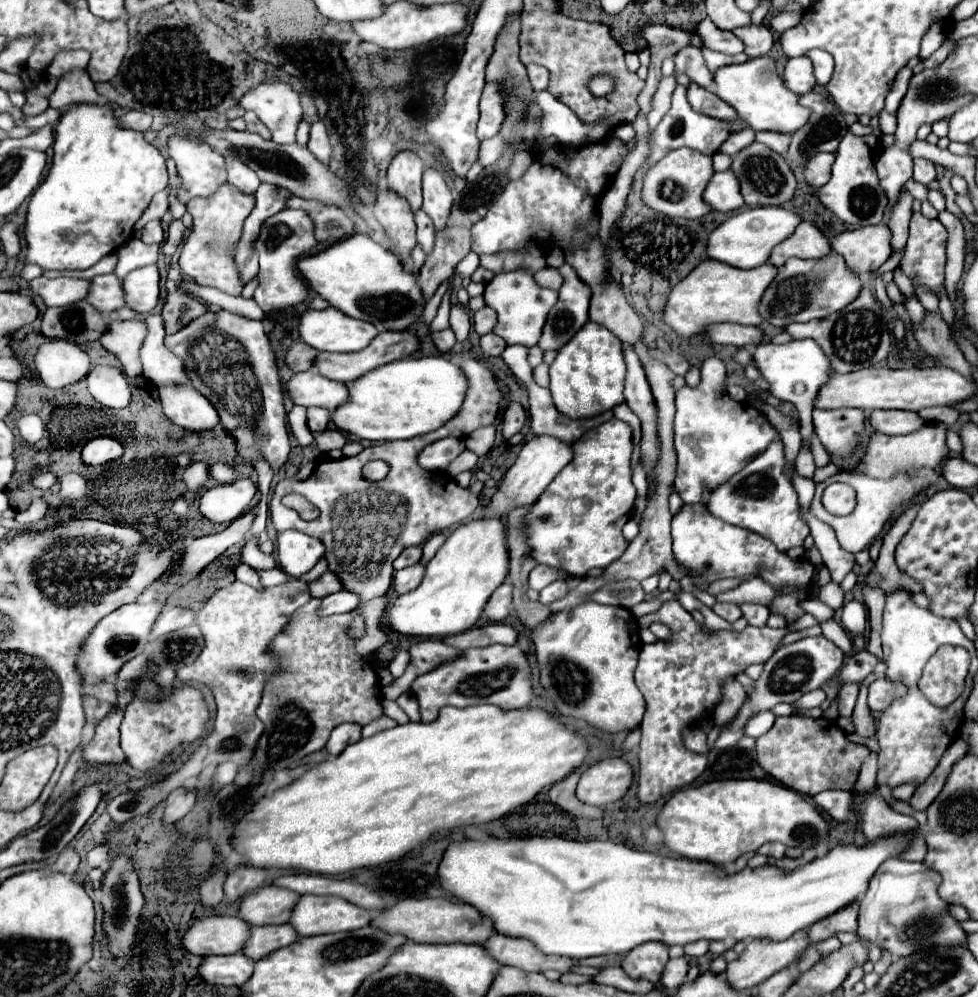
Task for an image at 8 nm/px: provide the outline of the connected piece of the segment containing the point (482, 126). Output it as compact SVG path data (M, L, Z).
M486 83L482 99L480 99L480 121L478 121L478 139L494 137L500 131L504 121L504 99L498 95L498 87Z

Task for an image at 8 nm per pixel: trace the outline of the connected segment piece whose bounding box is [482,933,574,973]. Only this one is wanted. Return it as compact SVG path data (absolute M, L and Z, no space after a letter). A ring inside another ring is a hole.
M500 933L490 935L488 941L482 943L484 951L502 965L510 965L522 969L526 973L544 973L546 969L556 969L560 973L568 973L574 965L568 957L544 955L526 939L512 939Z

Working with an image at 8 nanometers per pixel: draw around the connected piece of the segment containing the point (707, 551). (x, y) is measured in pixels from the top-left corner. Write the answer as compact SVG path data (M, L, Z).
M704 503L682 505L680 511L672 517L672 551L676 561L682 567L688 567L696 573L702 573L706 579L724 579L724 577L744 577L756 573L766 579L770 585L808 585L812 581L814 565L808 559L788 559L786 553L778 551L774 543L756 535L748 529L716 519Z

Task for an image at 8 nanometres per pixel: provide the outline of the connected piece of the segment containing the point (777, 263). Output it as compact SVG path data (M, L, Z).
M802 221L800 227L790 235L790 239L784 239L772 249L772 255L768 257L768 263L774 267L782 267L786 259L790 257L800 257L800 259L820 259L828 255L830 249L830 239L822 235L812 223Z

